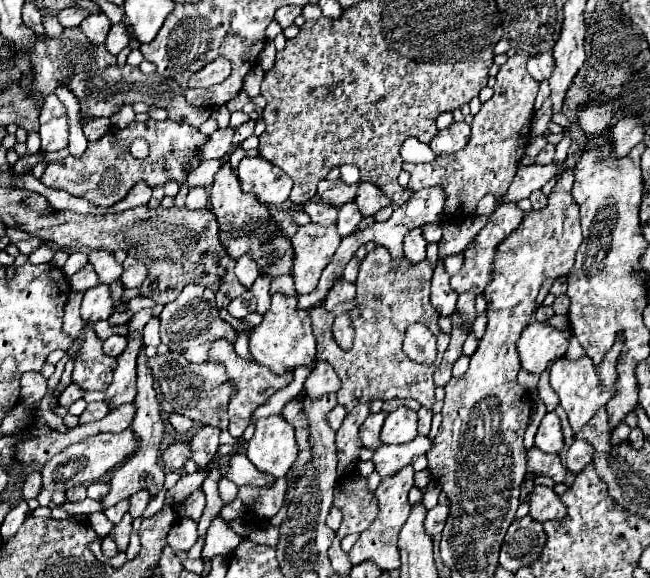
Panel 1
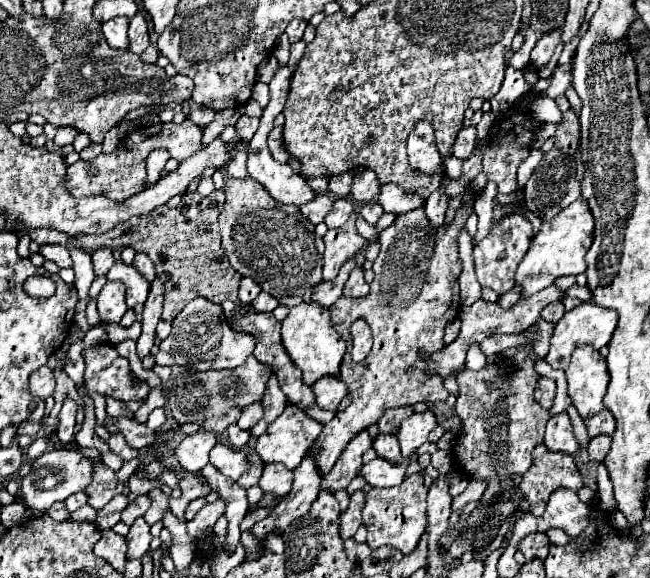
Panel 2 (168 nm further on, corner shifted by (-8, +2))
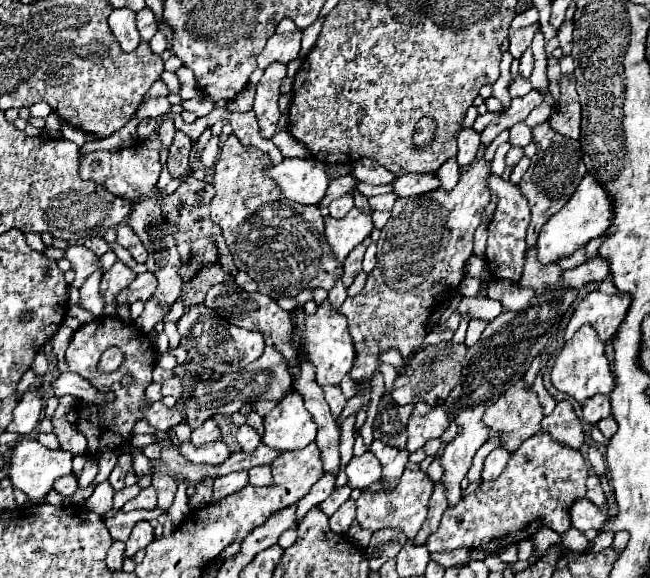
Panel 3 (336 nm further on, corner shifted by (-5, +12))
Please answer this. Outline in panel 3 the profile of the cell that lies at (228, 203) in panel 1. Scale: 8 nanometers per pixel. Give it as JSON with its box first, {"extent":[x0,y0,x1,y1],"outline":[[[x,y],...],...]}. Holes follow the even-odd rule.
{"extent":[211,136,343,298],"outline":[[[229,136],[223,142],[213,170],[215,198],[211,200],[211,220],[221,226],[235,266],[259,282],[261,294],[281,298],[297,296],[301,290],[315,286],[331,290],[335,280],[343,274],[343,264],[335,264],[335,260],[331,260],[331,248],[327,248],[327,240],[323,240],[323,216],[317,206],[303,206],[287,200],[279,188],[275,188],[275,182],[263,176],[267,160],[269,156],[265,152],[255,146],[243,146],[237,136]]]}

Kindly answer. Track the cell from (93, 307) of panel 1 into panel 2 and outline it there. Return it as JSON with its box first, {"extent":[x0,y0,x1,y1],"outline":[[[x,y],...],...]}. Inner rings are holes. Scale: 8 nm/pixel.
{"extent":[98,282,128,324],"outline":[[[106,282],[106,286],[98,294],[98,314],[100,314],[102,322],[118,324],[126,310],[128,310],[126,286],[122,282]]]}

